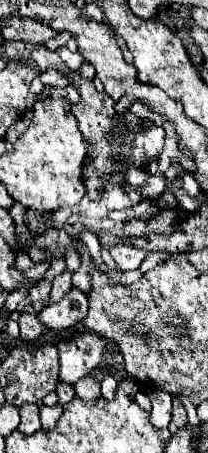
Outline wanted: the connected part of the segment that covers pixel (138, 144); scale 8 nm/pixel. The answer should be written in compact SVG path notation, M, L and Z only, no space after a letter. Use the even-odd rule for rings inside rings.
M67 71L65 73L69 85L73 85L79 91L79 101L75 105L71 105L71 113L77 117L79 121L79 129L87 141L89 147L89 157L85 161L83 167L83 183L87 187L87 195L91 199L99 197L99 189L107 187L109 183L103 183L99 177L101 175L115 175L121 177L121 187L129 187L127 179L125 179L125 171L133 165L139 169L147 169L149 167L149 159L159 157L159 153L163 151L163 139L165 139L165 131L163 127L149 127L147 131L141 129L141 125L127 125L123 123L119 117L115 117L115 101L107 95L107 93L99 93L93 85L91 79L81 77L79 71Z

